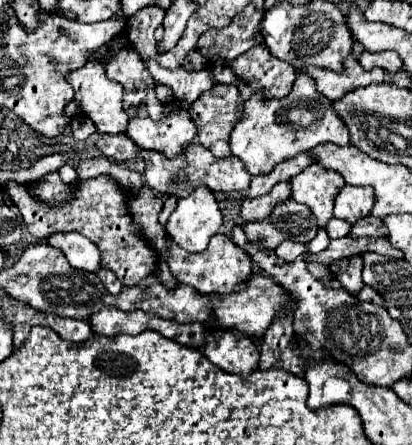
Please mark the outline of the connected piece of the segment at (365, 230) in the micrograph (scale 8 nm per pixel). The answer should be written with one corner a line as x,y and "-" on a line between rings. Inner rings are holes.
367,216
359,222
355,222
351,226
351,232
349,232
353,238
387,238
387,226
383,224
381,218
375,218
375,216

